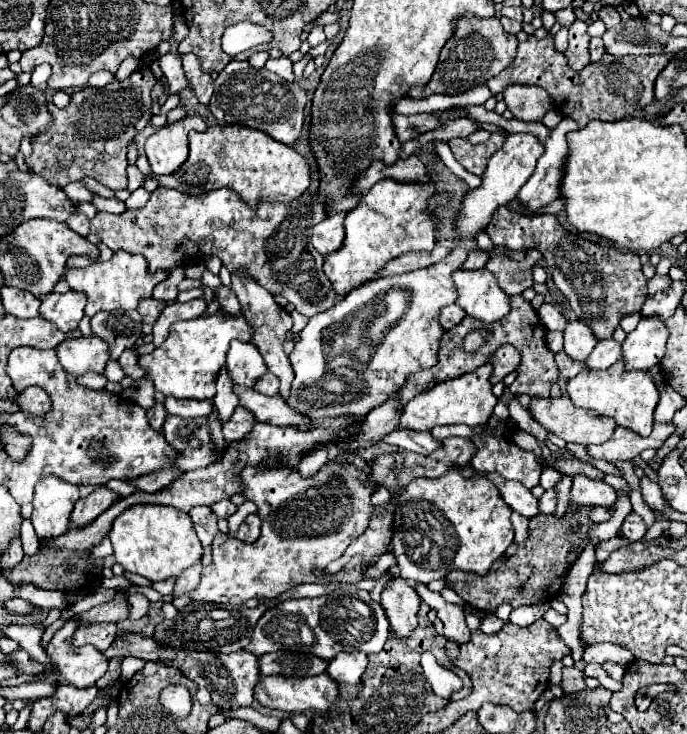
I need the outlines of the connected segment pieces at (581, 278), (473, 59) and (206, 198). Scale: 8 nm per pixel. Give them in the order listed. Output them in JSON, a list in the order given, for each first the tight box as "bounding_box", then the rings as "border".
[{"bounding_box":[485,208,647,340],"border":[[[499,208],[485,232],[497,246],[519,252],[525,252],[527,248],[539,250],[547,262],[551,280],[565,294],[577,318],[583,320],[591,332],[595,332],[597,340],[611,338],[621,318],[625,314],[639,312],[647,298],[647,280],[641,272],[639,254],[623,252],[611,246],[599,246],[581,236],[575,236],[561,228],[551,214],[523,218],[509,208]]]},{"bounding_box":[409,16,517,98],"border":[[[461,16],[455,26],[455,34],[447,40],[441,54],[445,54],[427,86],[417,86],[409,90],[409,96],[413,98],[427,98],[431,94],[463,94],[473,90],[475,86],[485,84],[489,78],[497,76],[503,68],[507,68],[515,60],[517,52],[517,38],[513,34],[507,34],[497,18],[475,18],[475,16]]]},{"bounding_box":[91,188,339,318],"border":[[[157,188],[151,192],[149,202],[143,208],[131,210],[127,208],[123,214],[109,214],[109,212],[97,212],[97,216],[91,220],[91,232],[95,232],[105,246],[109,246],[113,252],[127,250],[131,254],[145,256],[149,264],[149,272],[169,272],[177,266],[183,266],[185,260],[195,260],[201,256],[219,256],[229,266],[229,272],[239,270],[251,270],[251,278],[255,278],[263,288],[267,288],[271,294],[285,296],[297,312],[301,312],[307,318],[313,318],[319,312],[325,312],[327,308],[335,306],[339,296],[331,288],[331,282],[327,280],[323,272],[323,256],[313,248],[309,230],[325,220],[325,208],[317,198],[317,192],[307,190],[297,202],[285,206],[285,204],[263,204],[259,212],[255,214],[235,192],[229,192],[227,188],[219,188],[201,196],[187,196],[177,190],[169,188]]]}]

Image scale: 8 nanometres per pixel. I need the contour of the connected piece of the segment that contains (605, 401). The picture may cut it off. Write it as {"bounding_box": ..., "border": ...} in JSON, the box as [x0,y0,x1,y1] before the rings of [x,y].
{"bounding_box":[567,360,659,436],"border":[[[621,360],[615,362],[607,370],[591,370],[581,372],[575,378],[567,382],[569,398],[575,402],[575,406],[581,406],[585,410],[595,410],[603,416],[613,418],[619,426],[631,428],[639,436],[649,436],[653,428],[653,412],[659,402],[659,392],[651,380],[651,376],[645,370],[635,372],[621,372]]]}

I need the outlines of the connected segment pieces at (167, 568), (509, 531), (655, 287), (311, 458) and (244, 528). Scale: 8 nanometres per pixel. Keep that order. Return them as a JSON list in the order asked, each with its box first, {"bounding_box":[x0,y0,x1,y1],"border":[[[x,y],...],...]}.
[{"bounding_box":[109,504,203,582],"border":[[[139,504],[127,508],[115,518],[109,540],[113,544],[115,562],[127,572],[141,574],[151,582],[177,578],[185,568],[197,564],[203,556],[203,548],[189,514],[173,506]]]},{"bounding_box":[391,470,513,584],"border":[[[457,470],[445,472],[439,478],[415,478],[411,484],[397,492],[395,524],[393,524],[393,542],[391,552],[397,558],[397,564],[391,568],[391,574],[399,574],[405,580],[415,580],[429,584],[431,580],[445,578],[447,572],[463,570],[487,574],[491,564],[513,544],[513,526],[511,526],[511,508],[503,502],[493,482],[487,478],[465,478]]]},{"bounding_box":[649,274,671,296],"border":[[[655,274],[655,278],[649,280],[649,296],[653,296],[653,294],[659,292],[659,290],[669,288],[669,284],[671,284],[671,278],[669,278],[669,276],[657,276],[657,274]]]},{"bounding_box":[299,448,329,478],"border":[[[323,448],[313,450],[313,452],[307,454],[307,456],[303,458],[303,462],[299,464],[299,474],[301,474],[303,478],[311,478],[313,474],[317,474],[317,472],[325,466],[325,462],[329,460],[327,456],[329,456],[329,452],[323,450]]]},{"bounding_box":[237,516,261,542],"border":[[[247,516],[245,522],[239,526],[239,532],[237,532],[237,538],[239,540],[245,540],[245,542],[255,542],[261,534],[261,520],[259,516]]]}]

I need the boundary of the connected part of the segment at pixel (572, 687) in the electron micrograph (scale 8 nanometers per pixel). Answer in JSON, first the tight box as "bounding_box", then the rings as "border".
{"bounding_box":[561,668,585,694],"border":[[[563,668],[563,678],[561,678],[561,688],[565,694],[569,692],[579,692],[585,688],[583,674],[577,668]]]}

